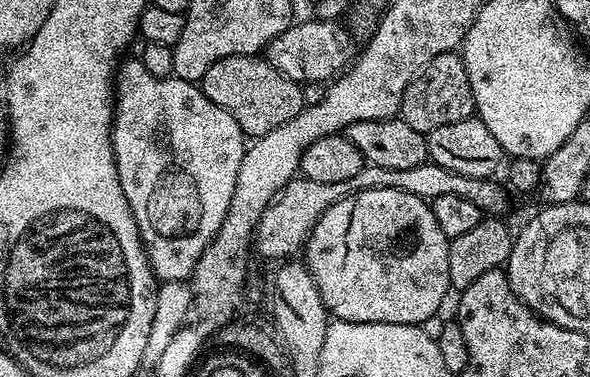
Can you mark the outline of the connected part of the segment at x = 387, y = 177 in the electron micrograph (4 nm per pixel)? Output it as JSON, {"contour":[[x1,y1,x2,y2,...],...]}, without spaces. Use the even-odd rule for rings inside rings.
{"contour":[[365,163,362,171,358,171,354,179,346,179,346,183,314,183,314,179,297,175,290,183,286,183,281,193,268,204,266,211,262,211,262,219,256,224,254,249,259,256,261,253,264,257,280,257,279,259,288,259,299,254,309,235,314,231,318,219,322,219,322,215,326,215,326,211,330,211,330,207,338,203,338,199,346,199,358,191,397,189,425,199,438,195,462,195,462,199,470,199,470,203,474,203,474,207,478,207,481,214,504,215,508,209,509,190,501,185,496,179,458,175,454,171,446,171,446,167,431,163,409,167,402,171]]}

